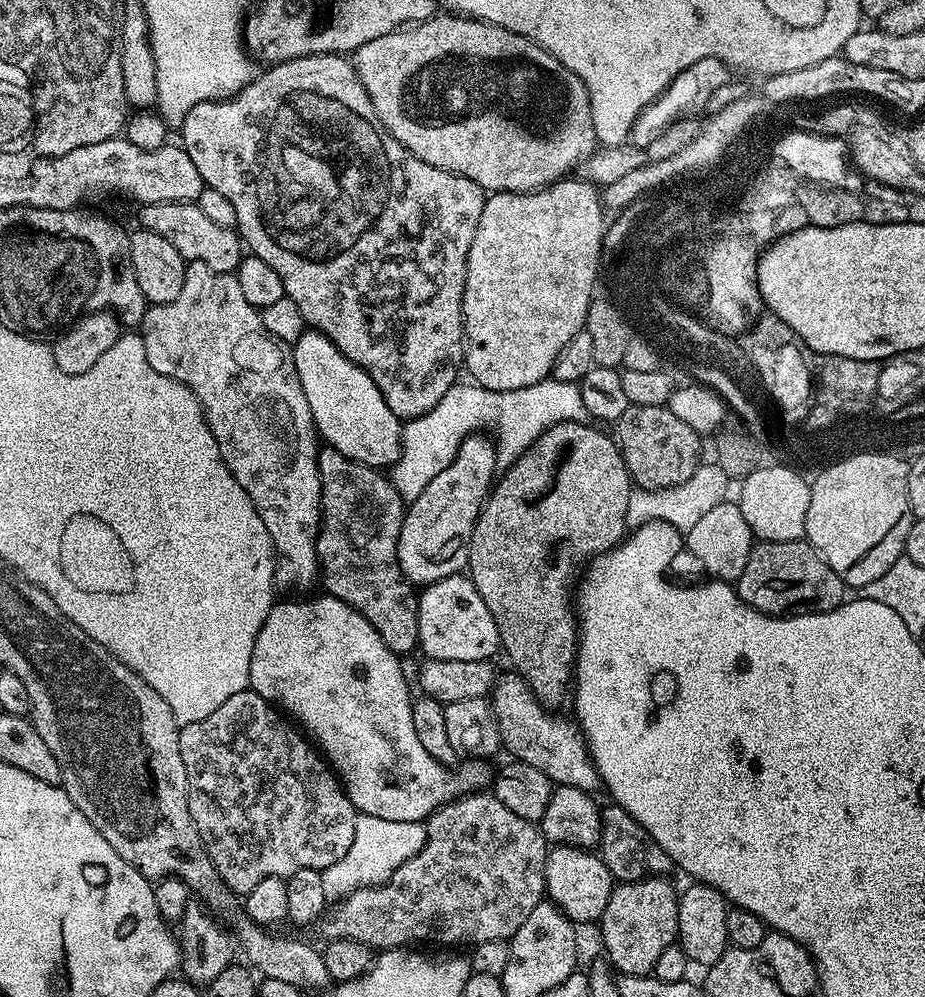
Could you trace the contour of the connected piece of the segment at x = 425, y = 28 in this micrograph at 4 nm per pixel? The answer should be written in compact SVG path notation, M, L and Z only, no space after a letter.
M437 14L421 24L398 28L390 34L382 34L382 38L374 38L374 42L366 42L366 46L355 52L354 63L362 86L366 86L366 94L370 94L374 114L378 114L384 129L399 144L418 158L422 158L422 162L430 162L430 166L438 166L447 172L470 178L470 182L483 188L485 193L536 192L539 188L565 179L571 173L568 172L571 168L572 171L579 169L581 162L598 147L588 91L583 82L573 72L566 70L566 66L562 66L558 58L542 50L542 46L497 24L487 24L486 21L471 16Z

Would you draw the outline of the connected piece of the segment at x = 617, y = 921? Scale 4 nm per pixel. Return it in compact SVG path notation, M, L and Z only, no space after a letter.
M651 874L640 880L625 880L612 889L612 897L598 922L600 936L604 939L604 952L607 963L617 973L625 976L646 976L656 971L658 957L666 946L678 940L678 888L671 884L671 879Z

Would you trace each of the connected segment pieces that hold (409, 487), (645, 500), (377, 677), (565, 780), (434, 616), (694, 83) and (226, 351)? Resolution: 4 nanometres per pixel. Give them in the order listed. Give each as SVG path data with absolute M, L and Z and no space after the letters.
M549 378L538 382L534 386L526 386L522 390L495 392L494 390L486 390L475 382L467 383L457 382L452 384L450 390L446 390L446 394L442 394L442 402L438 402L438 406L434 406L434 410L430 410L413 420L403 421L400 430L400 456L397 457L395 464L390 469L390 479L392 485L398 490L398 494L406 502L411 502L414 498L418 498L418 494L422 494L422 490L426 490L427 484L437 474L442 474L442 470L446 470L446 466L450 466L450 462L454 462L454 458L458 454L458 446L466 436L479 433L481 430L487 430L494 437L497 465L509 466L515 464L516 459L543 432L550 430L550 426L567 420L584 422L589 419L586 406L582 406L579 387L575 384L558 382Z
M715 462L701 463L699 468L678 486L670 486L666 490L645 492L633 490L630 494L630 506L626 506L626 522L628 528L641 528L646 522L668 522L681 534L687 534L690 526L696 525L713 506L725 503L730 477L722 466Z
M327 594L305 604L300 601L303 599L293 600L293 604L273 603L266 622L262 622L254 654L250 654L248 688L289 717L300 719L299 727L318 745L357 813L386 818L386 822L424 822L442 805L475 793L489 783L487 763L464 762L453 770L426 754L414 730L412 700L408 696L408 680L400 669L401 657L389 650L358 610Z
M508 670L505 676L503 673L493 684L490 703L494 718L498 722L503 751L505 753L508 751L512 760L520 760L523 764L529 764L530 766L535 766L537 770L542 770L542 774L550 777L553 785L556 786L574 786L575 788L581 788L584 792L591 793L595 793L601 787L596 763L593 762L592 755L588 752L588 742L585 740L579 724L572 718L563 720L562 717L556 716L560 714L540 704L527 682L516 675L515 671Z
M457 574L429 584L419 593L418 599L418 648L421 653L425 652L423 655L427 659L474 662L495 657L500 648L498 626L494 626L494 618L490 610L486 610L482 594L478 594L467 575Z
M717 56L699 59L694 65L680 71L660 92L658 98L651 100L640 111L638 118L632 123L629 143L645 150L649 149L670 124L704 111L712 96L727 84L730 75L731 69Z
M197 260L191 261L185 267L182 291L178 294L178 298L174 298L174 302L153 304L146 310L142 335L146 346L146 358L150 362L150 366L154 366L154 370L158 370L158 374L166 374L170 379L177 380L179 384L185 384L198 398L206 422L218 442L220 453L230 474L234 474L238 486L242 486L242 490L246 490L246 494L250 494L250 498L258 510L258 518L262 518L262 522L266 522L266 530L270 530L270 538L276 547L275 587L277 589L285 588L288 592L296 592L292 594L304 594L300 592L306 591L312 583L317 583L320 575L320 559L316 553L316 536L320 532L320 471L316 461L318 455L316 423L310 414L310 405L306 403L306 394L302 394L302 382L298 382L298 370L294 366L291 347L275 337L263 325L261 313L254 306L250 306L250 302L246 302L246 297L242 294L242 286L238 286L238 278L235 274L215 272L210 270L210 266Z

